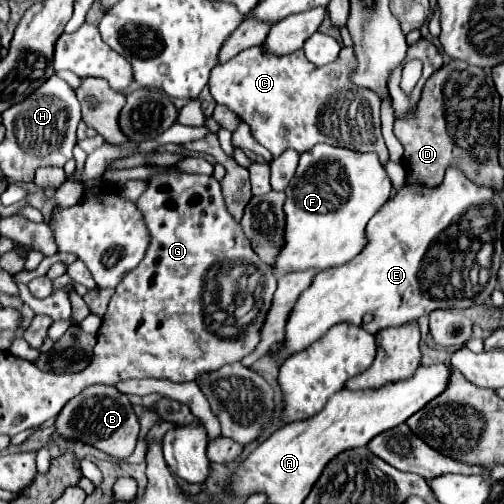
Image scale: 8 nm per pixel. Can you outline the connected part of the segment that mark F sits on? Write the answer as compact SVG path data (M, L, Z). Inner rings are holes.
M316 145L312 151L306 151L300 157L300 165L296 175L292 177L290 185L286 187L286 245L282 247L276 267L282 271L304 271L304 269L330 269L336 265L344 265L352 257L356 257L366 241L366 225L372 219L372 215L390 199L392 195L392 181L380 165L380 159L376 153L356 153L352 149L342 147L330 147L330 145ZM324 159L334 159L334 167L338 169L338 179L334 179L334 173L312 173Z

